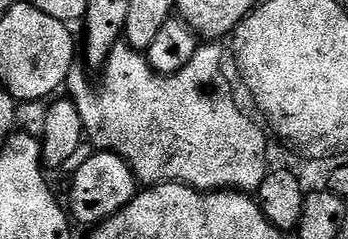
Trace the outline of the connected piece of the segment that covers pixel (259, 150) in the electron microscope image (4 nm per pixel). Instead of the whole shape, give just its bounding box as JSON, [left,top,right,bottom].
[63,42,271,194]

